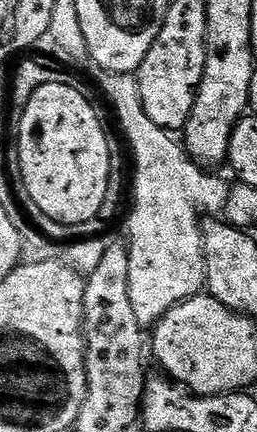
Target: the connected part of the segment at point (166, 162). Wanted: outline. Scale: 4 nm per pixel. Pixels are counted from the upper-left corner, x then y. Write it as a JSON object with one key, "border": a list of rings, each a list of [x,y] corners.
{"border":[[[102,73],[100,79],[102,93],[114,108],[117,128],[124,134],[129,156],[130,153],[134,156],[128,295],[132,295],[132,311],[136,313],[138,322],[144,327],[153,327],[168,311],[172,311],[172,307],[203,292],[206,264],[198,209],[221,210],[230,194],[230,185],[190,160],[179,138],[177,141],[171,130],[156,127],[156,123],[144,115],[144,103],[140,103],[140,83],[135,74]]]}

